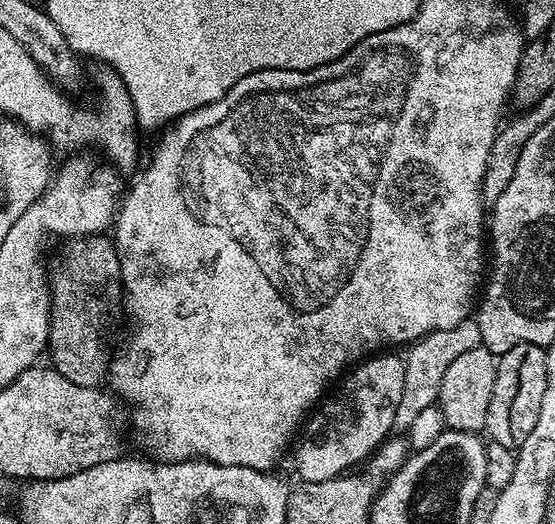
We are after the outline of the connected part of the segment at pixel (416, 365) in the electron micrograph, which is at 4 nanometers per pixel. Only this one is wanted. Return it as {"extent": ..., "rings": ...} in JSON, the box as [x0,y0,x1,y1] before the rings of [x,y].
{"extent":[393,318,481,433],"rings":[[[473,318],[464,320],[452,330],[431,331],[411,344],[411,351],[405,356],[404,392],[401,393],[400,403],[396,407],[396,417],[393,419],[395,432],[406,433],[421,412],[437,404],[440,384],[449,366],[461,354],[481,344],[479,325]]]}

